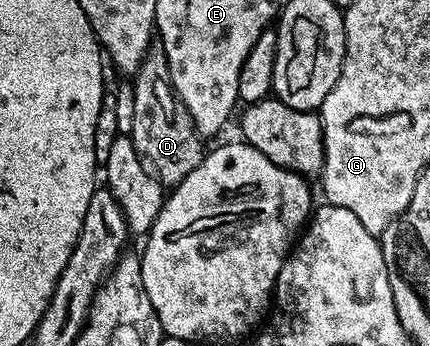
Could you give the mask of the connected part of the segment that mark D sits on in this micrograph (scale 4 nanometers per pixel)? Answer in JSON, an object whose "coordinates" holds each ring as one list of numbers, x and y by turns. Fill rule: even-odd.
{"coordinates":[[159,40,153,41,147,48,143,64,139,64,137,73,132,75,133,82,133,115,127,118,127,134,132,138,139,156,144,160,145,165,153,171,153,174,160,180,162,186,172,188,178,186,205,158,207,146,204,146,203,135,195,128,187,108,179,101,173,86,169,82,171,72,167,68,167,52]]}

